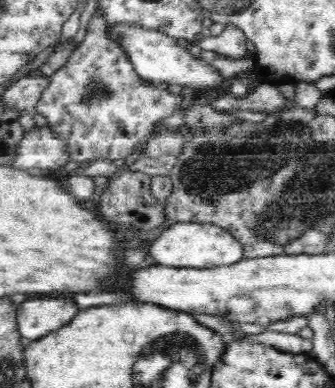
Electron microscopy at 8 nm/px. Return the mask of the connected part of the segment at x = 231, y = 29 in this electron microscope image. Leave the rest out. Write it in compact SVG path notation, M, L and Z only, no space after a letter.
M226 24L220 35L203 37L198 45L203 50L215 51L228 57L244 57L246 55L245 42L247 40L244 30L238 24Z

